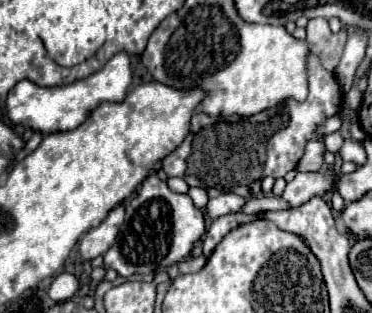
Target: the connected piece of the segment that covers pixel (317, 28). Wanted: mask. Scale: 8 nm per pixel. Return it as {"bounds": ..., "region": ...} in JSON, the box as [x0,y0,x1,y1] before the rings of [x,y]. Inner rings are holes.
{"bounds":[307,19,347,71],"region":[[[309,19],[307,23],[307,45],[309,51],[315,53],[321,59],[321,65],[327,71],[335,71],[341,53],[343,53],[343,45],[347,39],[347,31],[341,29],[339,33],[333,33],[329,29],[329,21],[327,19]]]}

